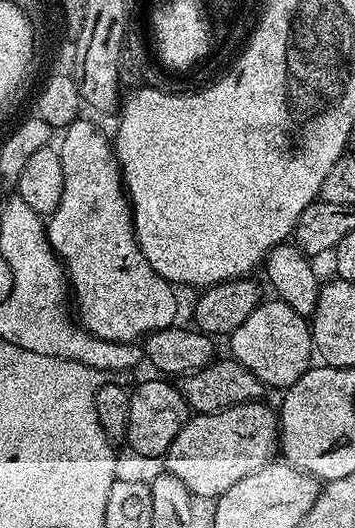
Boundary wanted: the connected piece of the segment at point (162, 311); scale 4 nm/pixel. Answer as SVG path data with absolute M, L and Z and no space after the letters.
M78 119L66 125L60 137L61 145L59 144L59 152L61 155L61 162L63 163L63 197L59 203L59 207L54 213L48 214L47 234L50 247L53 249L54 253L59 255L61 265L67 270L67 285L71 290L71 301L73 305L74 303L77 304L77 311L75 309L76 320L83 329L90 333L90 335L103 340L119 342L137 343L148 337L150 333L154 333L160 329L168 329L170 325L178 320L178 290L174 288L170 281L160 277L155 271L155 267L151 267L147 263L147 259L143 259L143 255L139 251L137 240L133 234L133 211L129 208L129 198L121 179L121 167L117 163L117 155L113 151L110 138L108 136L104 137L91 122L84 121L84 119Z

